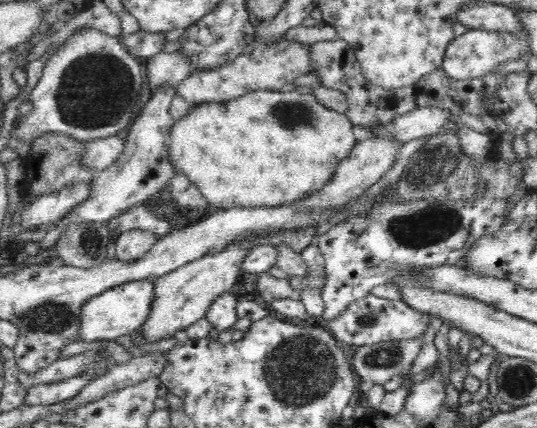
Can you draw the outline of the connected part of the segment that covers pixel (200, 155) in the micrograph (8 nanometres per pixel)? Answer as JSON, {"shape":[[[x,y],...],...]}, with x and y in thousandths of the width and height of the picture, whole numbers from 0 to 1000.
{"shape":[[[482,210],[412,241],[359,245],[352,269],[326,283],[318,301],[317,364],[330,407],[348,407],[408,488],[542,481],[624,414],[635,376],[665,339],[657,294],[646,266],[609,250],[583,215]]]}

